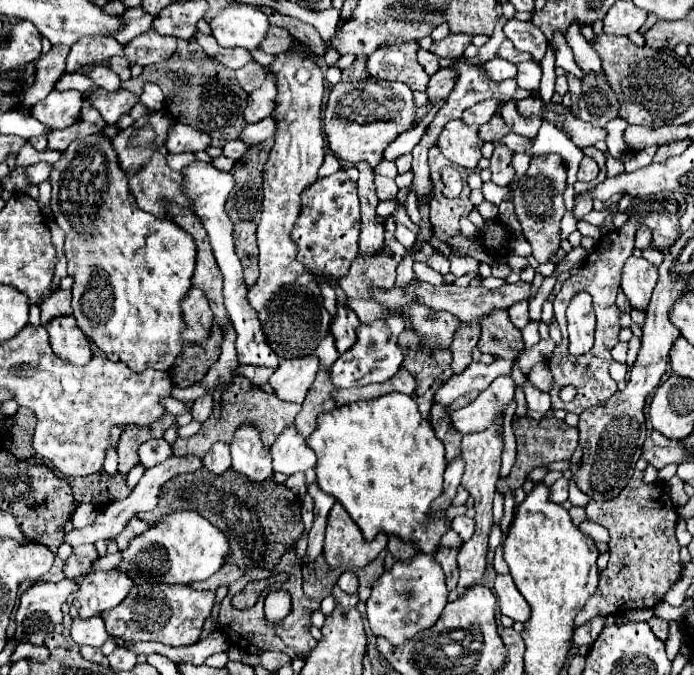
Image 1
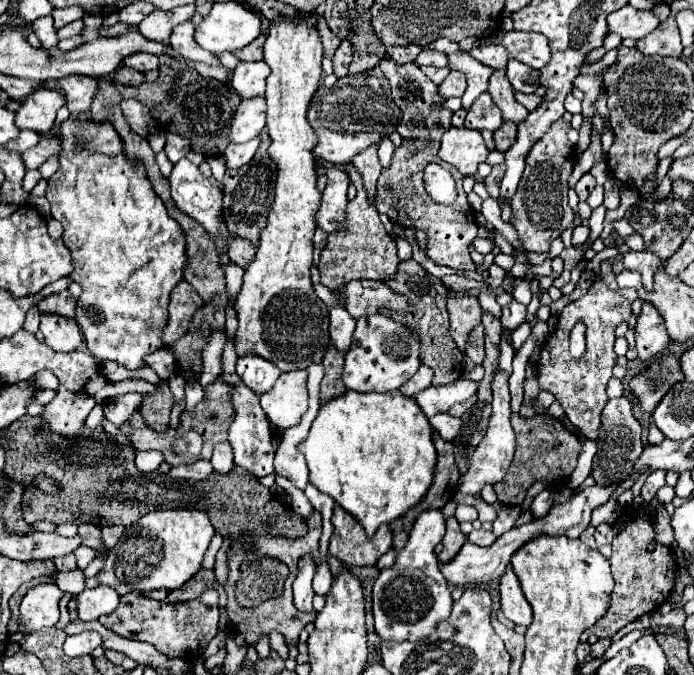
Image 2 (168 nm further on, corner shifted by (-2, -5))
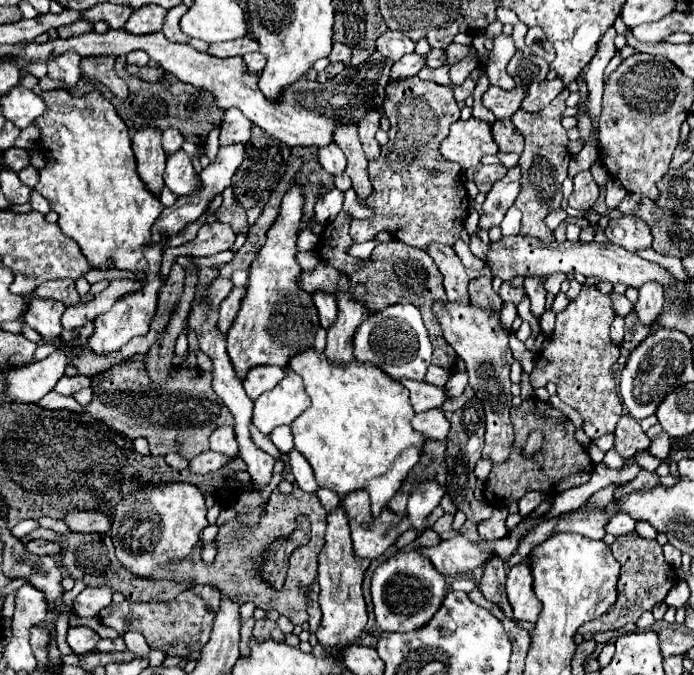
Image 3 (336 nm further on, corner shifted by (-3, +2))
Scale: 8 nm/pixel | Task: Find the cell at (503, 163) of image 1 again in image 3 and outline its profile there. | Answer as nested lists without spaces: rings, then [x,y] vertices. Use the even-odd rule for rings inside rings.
[[[499,164],[499,166],[481,166],[475,174],[473,174],[473,182],[477,184],[477,188],[479,188],[479,192],[489,192],[491,190],[491,186],[499,180],[499,178],[503,178],[507,174],[507,168],[503,166],[503,164]]]

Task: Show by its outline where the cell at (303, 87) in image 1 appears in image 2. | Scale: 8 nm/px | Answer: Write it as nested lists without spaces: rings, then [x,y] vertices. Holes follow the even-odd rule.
[[[300,17],[300,19],[280,19],[276,23],[272,23],[270,31],[268,31],[268,39],[264,43],[264,61],[268,63],[270,67],[270,75],[266,79],[266,103],[268,103],[268,123],[266,123],[266,129],[268,129],[268,135],[272,139],[270,147],[268,147],[268,155],[270,159],[274,159],[276,167],[278,167],[278,175],[276,175],[276,195],[274,195],[274,205],[272,205],[272,211],[268,215],[268,225],[260,231],[260,245],[258,245],[258,253],[256,253],[256,259],[250,263],[250,267],[246,269],[244,273],[244,283],[242,283],[242,289],[238,293],[238,299],[234,303],[234,309],[238,313],[238,321],[240,321],[240,327],[236,331],[236,353],[238,355],[244,355],[244,353],[256,353],[268,361],[272,361],[280,371],[294,371],[294,369],[306,369],[310,363],[320,363],[326,349],[330,347],[330,333],[328,333],[328,327],[330,327],[330,315],[328,315],[328,307],[318,299],[314,287],[312,287],[312,277],[310,277],[310,267],[312,267],[312,253],[314,253],[314,243],[312,243],[312,237],[314,237],[314,231],[316,231],[316,223],[314,223],[314,213],[320,205],[320,191],[316,187],[316,155],[312,151],[314,143],[318,143],[318,137],[316,137],[316,131],[310,129],[310,123],[306,119],[306,109],[310,109],[310,103],[312,103],[312,97],[314,93],[318,91],[320,87],[320,81],[322,81],[322,43],[320,43],[320,37],[314,29],[316,25],[316,19],[312,17]]]

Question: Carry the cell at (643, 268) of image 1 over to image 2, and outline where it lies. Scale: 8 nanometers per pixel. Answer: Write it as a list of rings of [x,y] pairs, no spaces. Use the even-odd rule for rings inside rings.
[[[630,251],[624,255],[624,267],[638,271],[642,275],[642,285],[646,287],[646,291],[652,291],[654,289],[654,273],[662,267],[662,263],[650,251],[642,251],[642,253]]]

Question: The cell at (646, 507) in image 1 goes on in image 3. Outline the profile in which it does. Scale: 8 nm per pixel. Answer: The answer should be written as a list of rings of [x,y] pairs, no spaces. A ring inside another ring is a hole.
[[[631,532],[631,534],[617,536],[617,540],[611,544],[611,550],[613,550],[615,560],[621,562],[621,576],[619,576],[619,584],[617,584],[617,600],[603,616],[589,620],[587,624],[581,624],[579,634],[619,630],[621,626],[625,626],[629,622],[637,622],[643,612],[651,610],[657,602],[663,602],[667,592],[677,584],[677,574],[665,562],[663,550],[657,544],[657,540],[645,540],[645,538],[639,538],[637,532]]]

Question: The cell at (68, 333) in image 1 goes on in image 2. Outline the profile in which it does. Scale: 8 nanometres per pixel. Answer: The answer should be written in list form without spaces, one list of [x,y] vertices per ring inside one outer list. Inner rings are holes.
[[[42,315],[40,331],[44,335],[46,345],[54,351],[72,353],[82,345],[82,331],[74,319],[62,315]]]

